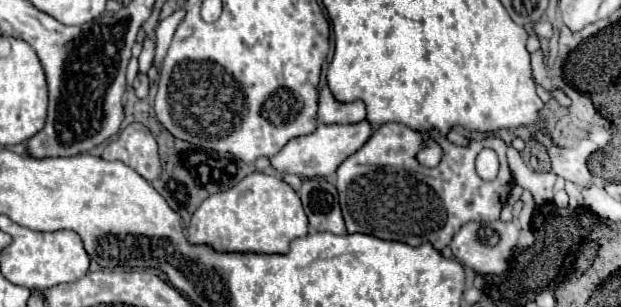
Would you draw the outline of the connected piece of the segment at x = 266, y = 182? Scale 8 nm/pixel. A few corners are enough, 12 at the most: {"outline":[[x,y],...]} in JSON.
{"outline":[[255,171],[191,217],[189,241],[287,253],[305,237],[299,195]]}

